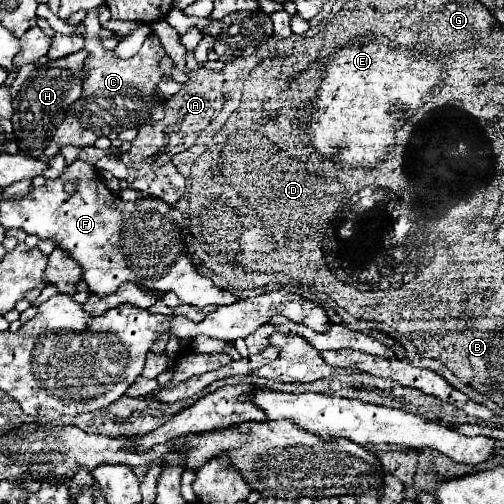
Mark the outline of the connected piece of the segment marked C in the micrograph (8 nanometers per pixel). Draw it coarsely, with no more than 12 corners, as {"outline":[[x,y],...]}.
{"outline":[[155,34],[125,60],[85,38],[83,94],[45,156],[165,116],[175,62]]}

